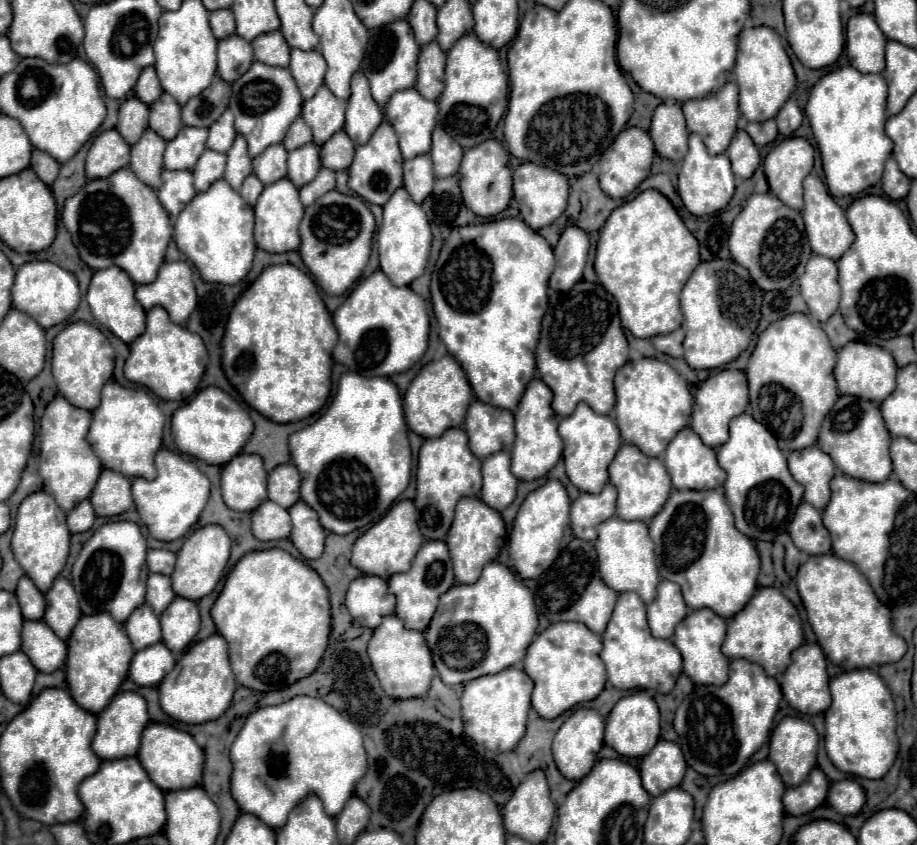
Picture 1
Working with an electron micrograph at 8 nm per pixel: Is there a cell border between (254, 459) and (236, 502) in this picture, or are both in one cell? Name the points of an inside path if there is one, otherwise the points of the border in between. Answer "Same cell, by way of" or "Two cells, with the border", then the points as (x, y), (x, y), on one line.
Same cell, by way of (254, 487), (239, 502)

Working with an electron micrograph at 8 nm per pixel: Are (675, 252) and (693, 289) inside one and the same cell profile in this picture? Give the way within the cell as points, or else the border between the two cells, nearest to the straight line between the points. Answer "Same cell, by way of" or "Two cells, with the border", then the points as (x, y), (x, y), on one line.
Two cells, with the border (682, 325), (683, 314), (680, 306), (680, 294), (684, 284), (692, 275), (692, 272), (701, 264), (701, 261)

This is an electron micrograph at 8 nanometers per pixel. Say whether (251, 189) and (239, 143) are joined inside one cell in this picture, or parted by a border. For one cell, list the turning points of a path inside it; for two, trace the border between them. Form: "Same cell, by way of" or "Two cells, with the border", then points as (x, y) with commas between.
Two cells, with the border (239, 191), (242, 187), (243, 181), (253, 173)

